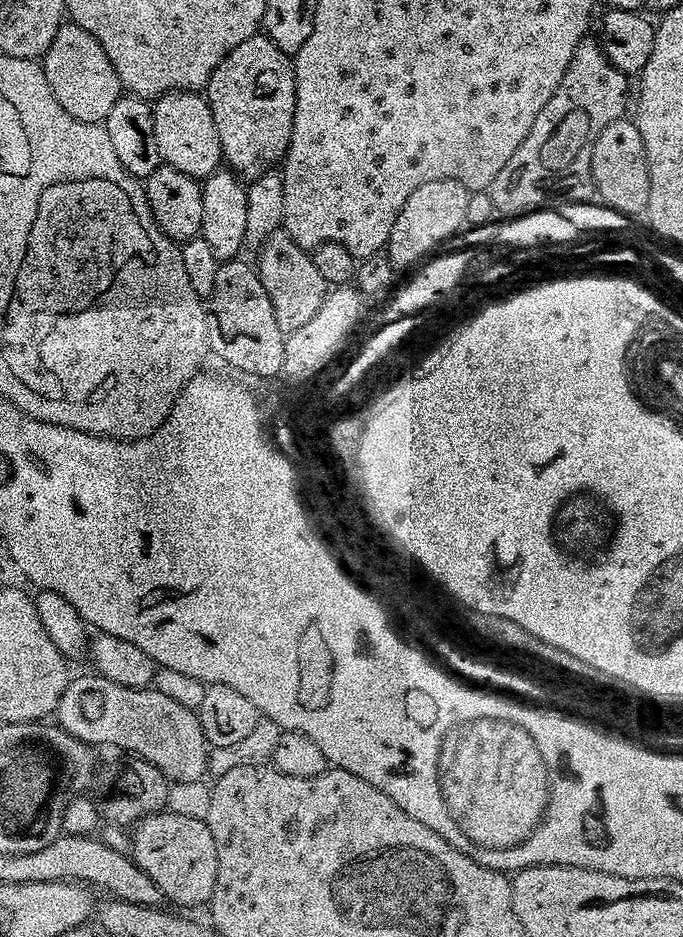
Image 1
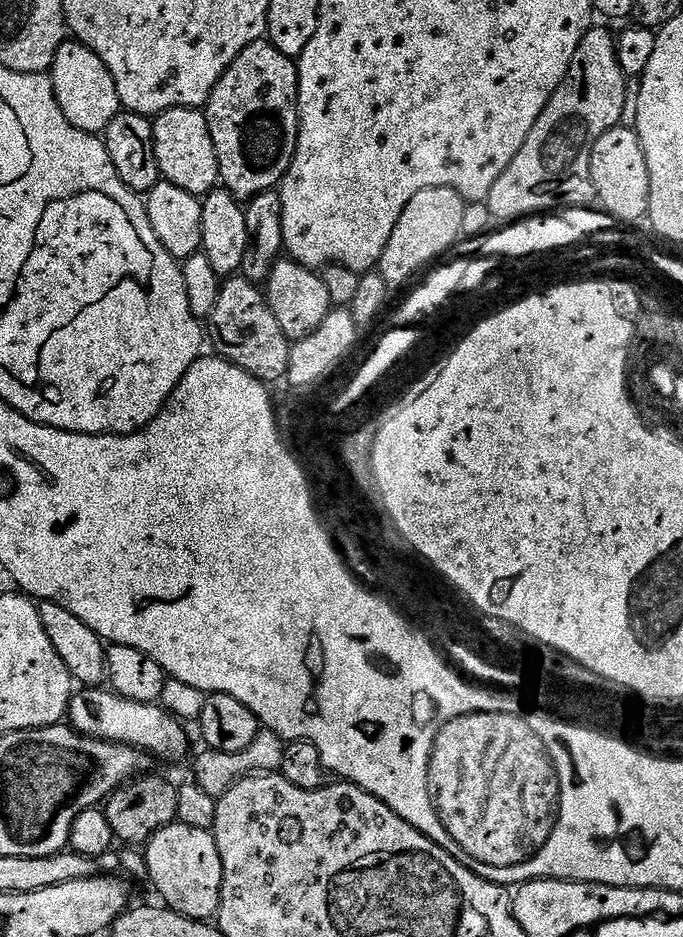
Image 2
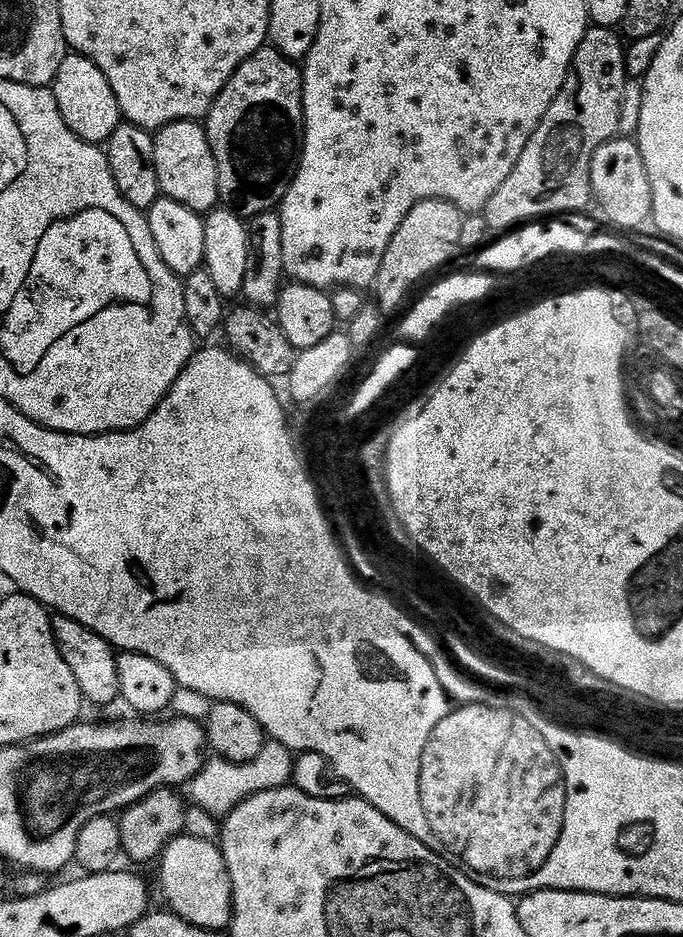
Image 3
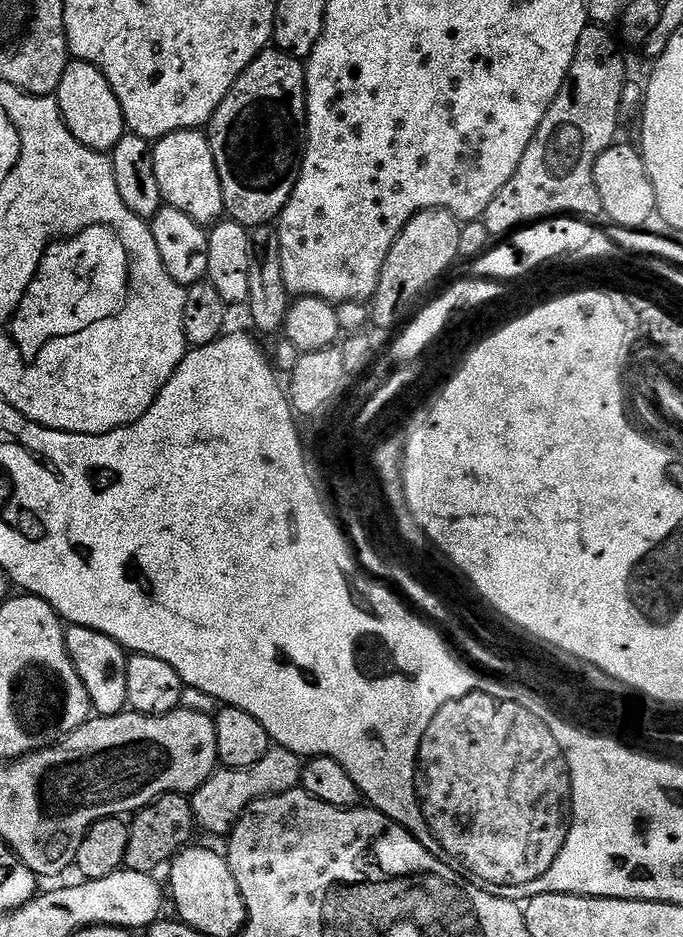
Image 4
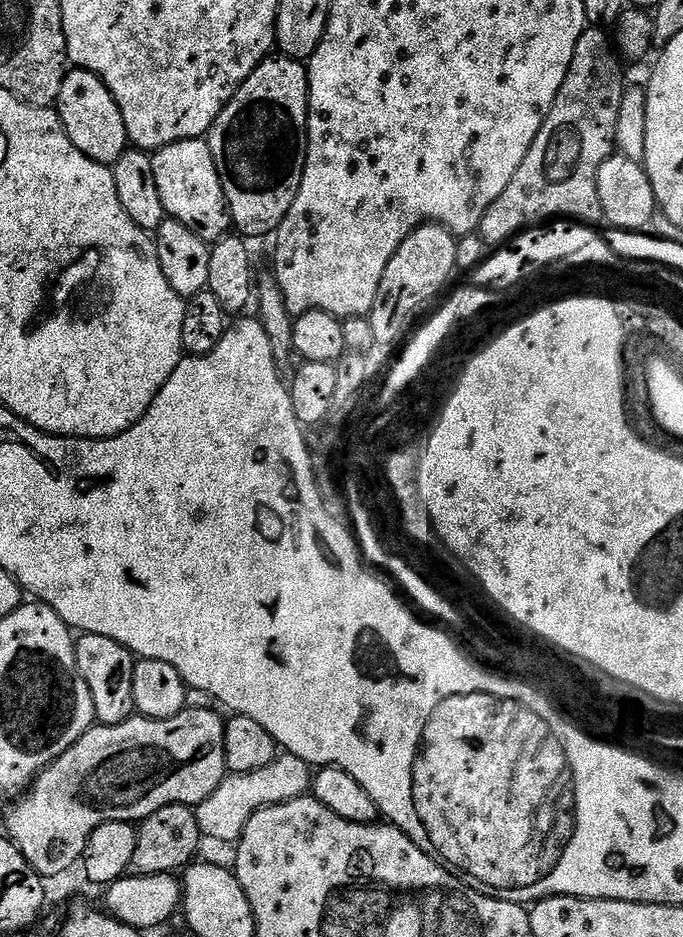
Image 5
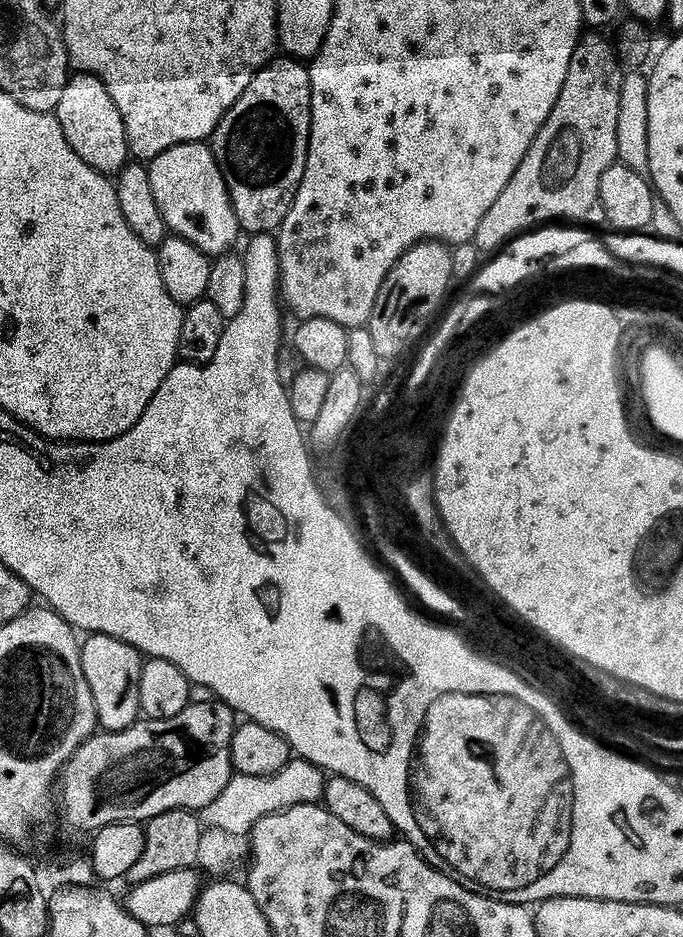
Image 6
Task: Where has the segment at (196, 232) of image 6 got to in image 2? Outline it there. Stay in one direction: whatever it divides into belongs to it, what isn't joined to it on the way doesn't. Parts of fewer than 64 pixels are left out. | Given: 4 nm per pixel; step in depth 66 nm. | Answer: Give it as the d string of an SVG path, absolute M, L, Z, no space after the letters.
M171 108L152 120L154 154L163 179L186 190L191 196L204 198L221 183L218 154L210 138L208 117L199 108Z

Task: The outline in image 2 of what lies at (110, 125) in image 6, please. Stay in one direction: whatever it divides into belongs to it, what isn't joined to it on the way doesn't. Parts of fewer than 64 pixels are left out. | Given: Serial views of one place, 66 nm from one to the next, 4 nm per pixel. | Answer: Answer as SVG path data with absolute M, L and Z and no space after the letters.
M75 38L65 39L64 45L58 50L50 69L52 89L56 95L62 114L78 130L102 134L110 126L113 118L121 112L118 90L114 86L114 78L110 70L85 44Z

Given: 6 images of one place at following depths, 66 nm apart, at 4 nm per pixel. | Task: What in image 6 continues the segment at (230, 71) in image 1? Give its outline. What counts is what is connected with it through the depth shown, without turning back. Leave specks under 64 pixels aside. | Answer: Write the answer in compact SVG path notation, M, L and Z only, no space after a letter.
M276 58L267 64L222 118L210 147L247 235L273 235L284 224L305 177L311 133L312 73L291 58Z

